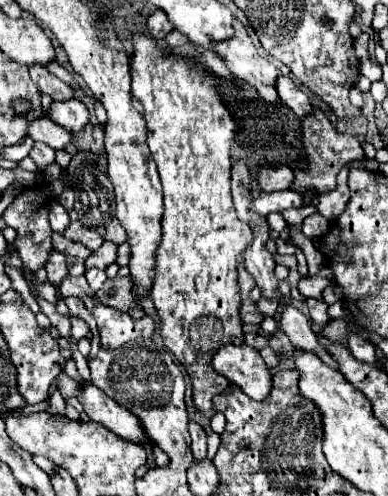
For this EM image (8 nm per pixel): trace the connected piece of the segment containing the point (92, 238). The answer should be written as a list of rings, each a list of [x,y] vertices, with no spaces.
[[[79,221],[71,223],[71,227],[65,231],[65,237],[67,237],[67,239],[71,239],[71,241],[77,241],[77,243],[81,243],[81,245],[85,245],[85,247],[87,247],[87,249],[91,249],[91,251],[99,249],[99,247],[101,247],[101,243],[103,243],[101,235],[97,235],[93,229],[83,227]]]

